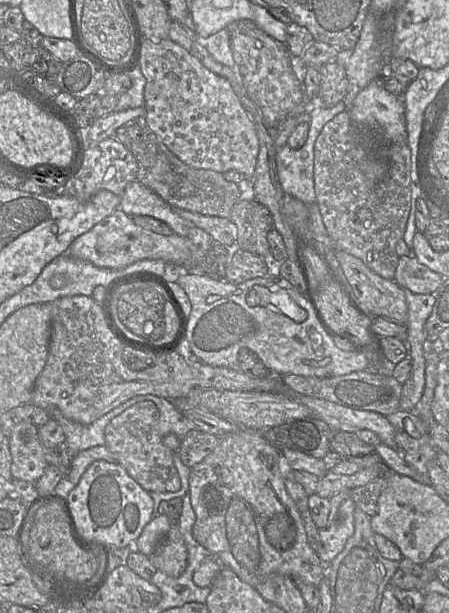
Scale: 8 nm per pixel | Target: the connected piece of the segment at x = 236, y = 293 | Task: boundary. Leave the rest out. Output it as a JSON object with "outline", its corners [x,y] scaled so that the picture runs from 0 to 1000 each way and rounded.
{"outline":[[[416,444],[403,447],[392,460],[410,471],[425,494],[416,556],[428,576],[454,594],[526,600],[530,574],[550,568],[579,584],[599,610],[744,615],[829,602],[829,579],[757,568],[717,535],[690,493],[626,450],[592,449],[517,463],[459,447]]]}

